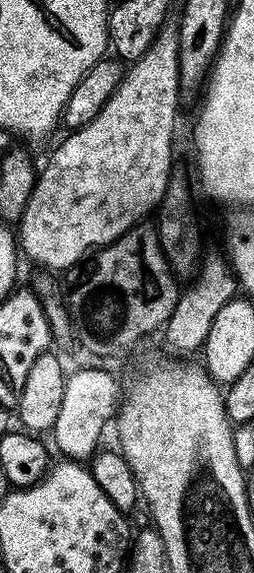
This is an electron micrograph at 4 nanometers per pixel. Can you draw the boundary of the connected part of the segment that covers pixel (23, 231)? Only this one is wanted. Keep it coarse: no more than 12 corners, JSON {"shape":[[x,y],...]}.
{"shape":[[165,20],[39,169],[18,244],[77,267],[166,194],[180,25]]}

